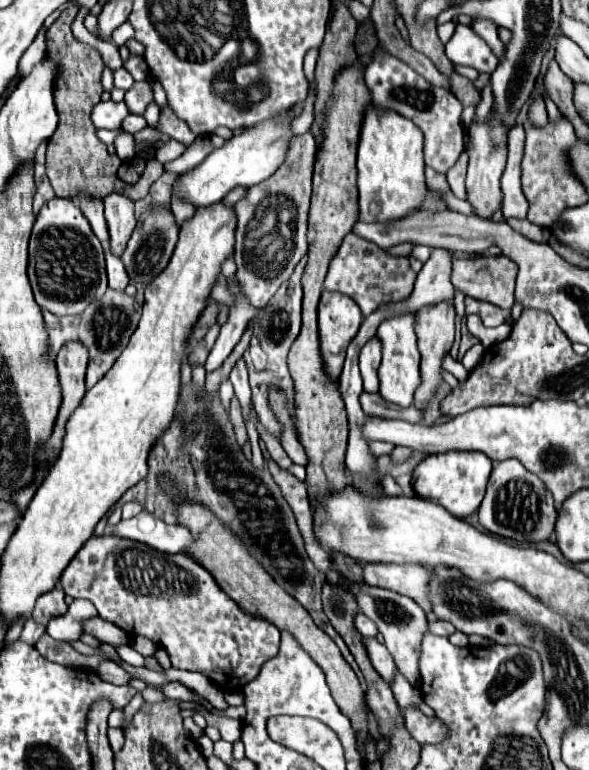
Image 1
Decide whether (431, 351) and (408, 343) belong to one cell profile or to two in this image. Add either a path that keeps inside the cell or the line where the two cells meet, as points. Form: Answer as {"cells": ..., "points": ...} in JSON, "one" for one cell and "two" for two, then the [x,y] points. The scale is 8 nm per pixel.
{"cells":"two","points":[[413,404],[414,393],[416,392],[416,389],[420,386],[421,383],[421,375],[419,368],[421,363],[421,353],[418,347],[415,314]]}

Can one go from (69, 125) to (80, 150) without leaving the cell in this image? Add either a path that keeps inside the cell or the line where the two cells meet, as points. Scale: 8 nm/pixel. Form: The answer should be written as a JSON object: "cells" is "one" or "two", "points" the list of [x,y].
{"cells":"one","points":[[71,139]]}

